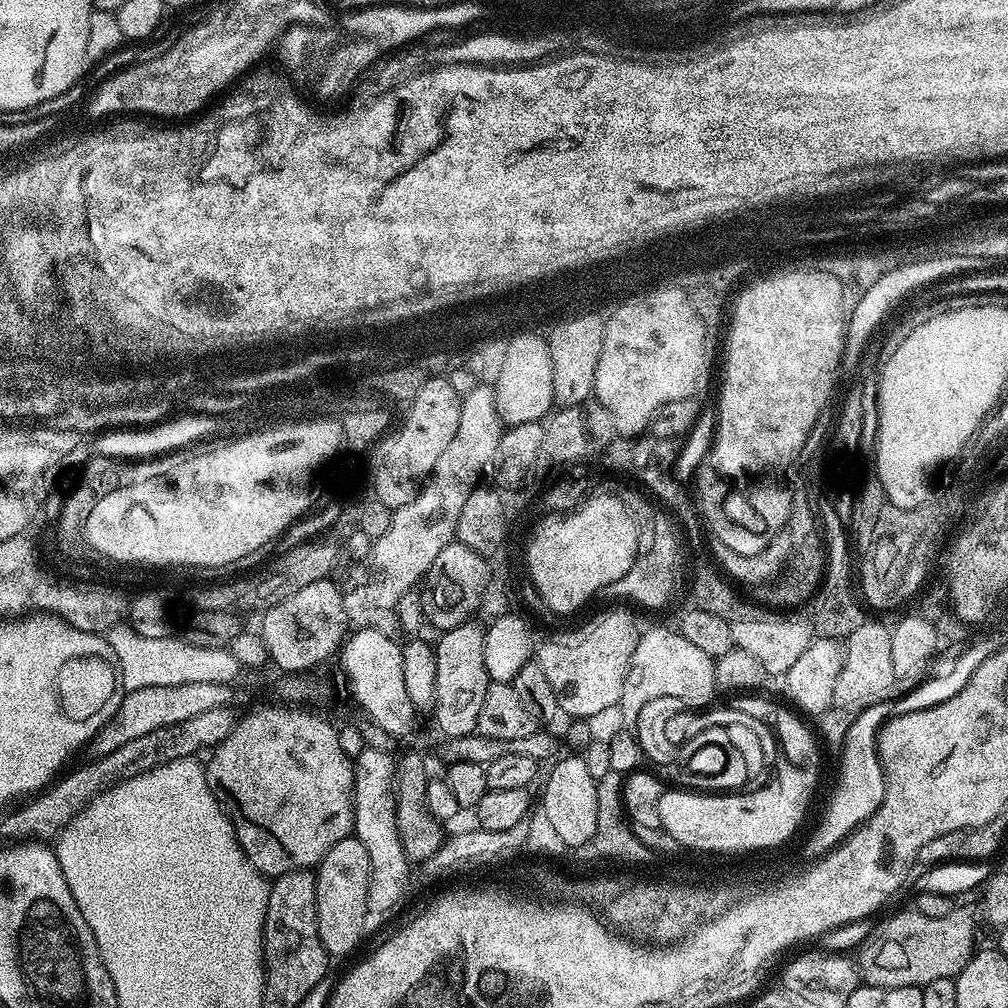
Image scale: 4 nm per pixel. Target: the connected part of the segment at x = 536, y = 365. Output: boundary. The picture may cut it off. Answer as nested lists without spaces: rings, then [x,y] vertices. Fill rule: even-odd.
[[[515,333],[496,372],[496,409],[505,425],[540,422],[554,408],[554,372],[547,339],[538,333]]]

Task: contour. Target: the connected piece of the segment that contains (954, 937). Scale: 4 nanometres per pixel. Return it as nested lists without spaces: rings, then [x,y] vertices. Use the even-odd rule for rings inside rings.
[[[960,906],[952,907],[946,918],[926,918],[926,914],[909,910],[882,921],[869,931],[855,957],[861,981],[879,988],[919,988],[938,978],[955,978],[977,951],[976,922],[977,917]]]

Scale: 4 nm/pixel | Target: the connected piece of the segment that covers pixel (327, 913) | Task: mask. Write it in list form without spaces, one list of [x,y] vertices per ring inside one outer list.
[[[357,836],[342,838],[338,846],[330,846],[330,850],[319,862],[316,873],[316,921],[318,934],[329,957],[348,956],[360,944],[360,935],[364,932],[364,919],[370,916],[368,911],[368,891],[370,890],[370,854],[366,854],[366,846]]]

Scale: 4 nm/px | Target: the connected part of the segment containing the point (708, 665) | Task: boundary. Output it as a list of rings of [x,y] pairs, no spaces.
[[[652,628],[641,631],[640,640],[636,643],[634,654],[630,658],[630,666],[626,670],[626,682],[622,682],[622,694],[618,705],[618,712],[628,719],[628,722],[635,721],[639,712],[645,711],[646,702],[654,698],[678,698],[685,709],[704,708],[715,696],[718,696],[716,679],[714,678],[714,666],[716,661],[710,654],[698,650],[691,642],[686,642],[682,634],[675,628]]]

